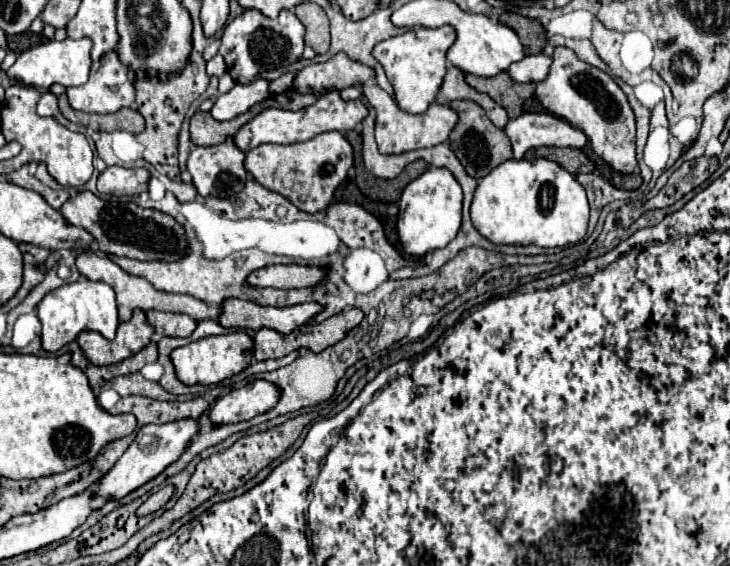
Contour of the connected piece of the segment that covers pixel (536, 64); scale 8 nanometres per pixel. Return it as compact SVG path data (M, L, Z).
M535 54L535 56L525 56L523 60L515 62L509 68L509 76L515 82L541 82L549 74L553 60L545 54Z

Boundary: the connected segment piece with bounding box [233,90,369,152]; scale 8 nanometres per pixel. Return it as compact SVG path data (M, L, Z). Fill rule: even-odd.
M327 92L323 96L317 98L317 102L309 108L297 110L297 112L289 112L289 110L279 110L279 108L267 108L261 114L257 114L253 120L249 120L237 134L235 134L235 144L243 150L249 152L251 148L265 144L265 142L273 142L273 144L295 144L295 142L303 142L303 140L311 140L313 136L321 134L321 132L349 132L353 130L357 124L361 124L367 118L369 110L361 100L341 100L339 92Z

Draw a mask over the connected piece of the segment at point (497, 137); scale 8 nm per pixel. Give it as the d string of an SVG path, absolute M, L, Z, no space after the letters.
M453 100L449 106L459 114L459 122L453 128L449 142L451 142L455 156L461 160L461 164L465 166L469 176L483 178L493 168L497 168L501 162L513 158L513 150L511 150L511 142L507 138L507 134L501 128L493 126L493 122L485 116L485 110L477 102L473 102L473 100Z

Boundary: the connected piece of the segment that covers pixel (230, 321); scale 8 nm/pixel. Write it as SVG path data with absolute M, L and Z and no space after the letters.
M229 298L223 302L223 312L219 316L221 326L225 328L271 328L281 334L289 334L295 328L313 320L315 314L323 312L325 306L317 302L295 304L289 308L269 308L255 304L251 300L237 300Z

